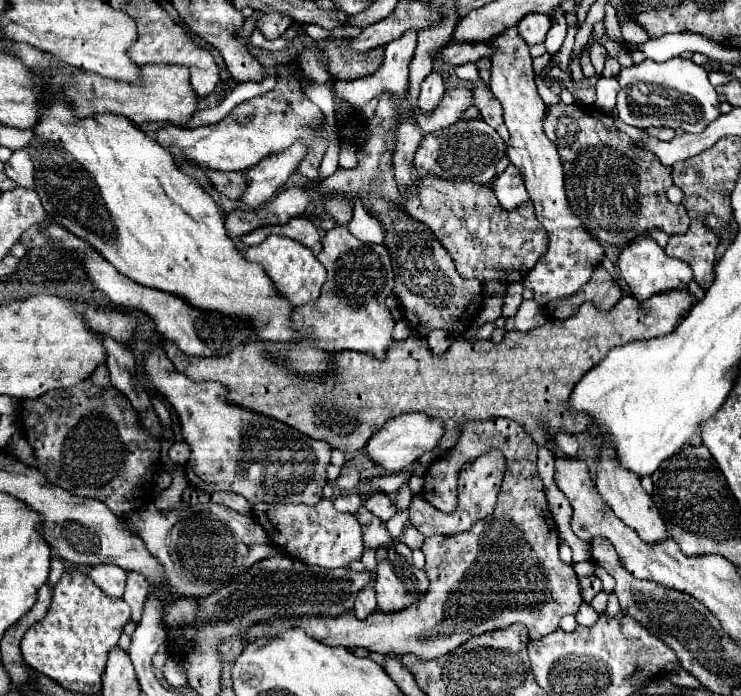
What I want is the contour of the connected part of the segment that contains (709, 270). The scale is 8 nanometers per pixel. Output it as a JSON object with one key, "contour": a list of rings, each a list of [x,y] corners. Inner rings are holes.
{"contour":[[[692,221],[690,229],[684,235],[670,237],[666,245],[666,255],[686,261],[694,271],[696,283],[708,289],[714,281],[716,247],[718,247],[716,233],[706,229],[700,221]]]}

